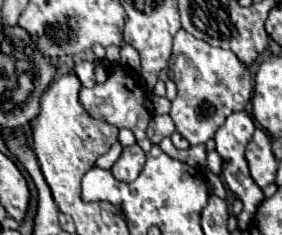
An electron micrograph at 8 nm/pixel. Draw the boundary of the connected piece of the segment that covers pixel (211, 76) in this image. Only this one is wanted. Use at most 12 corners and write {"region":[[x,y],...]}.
{"region":[[180,29],[170,117],[200,145],[252,97],[238,57]]}

